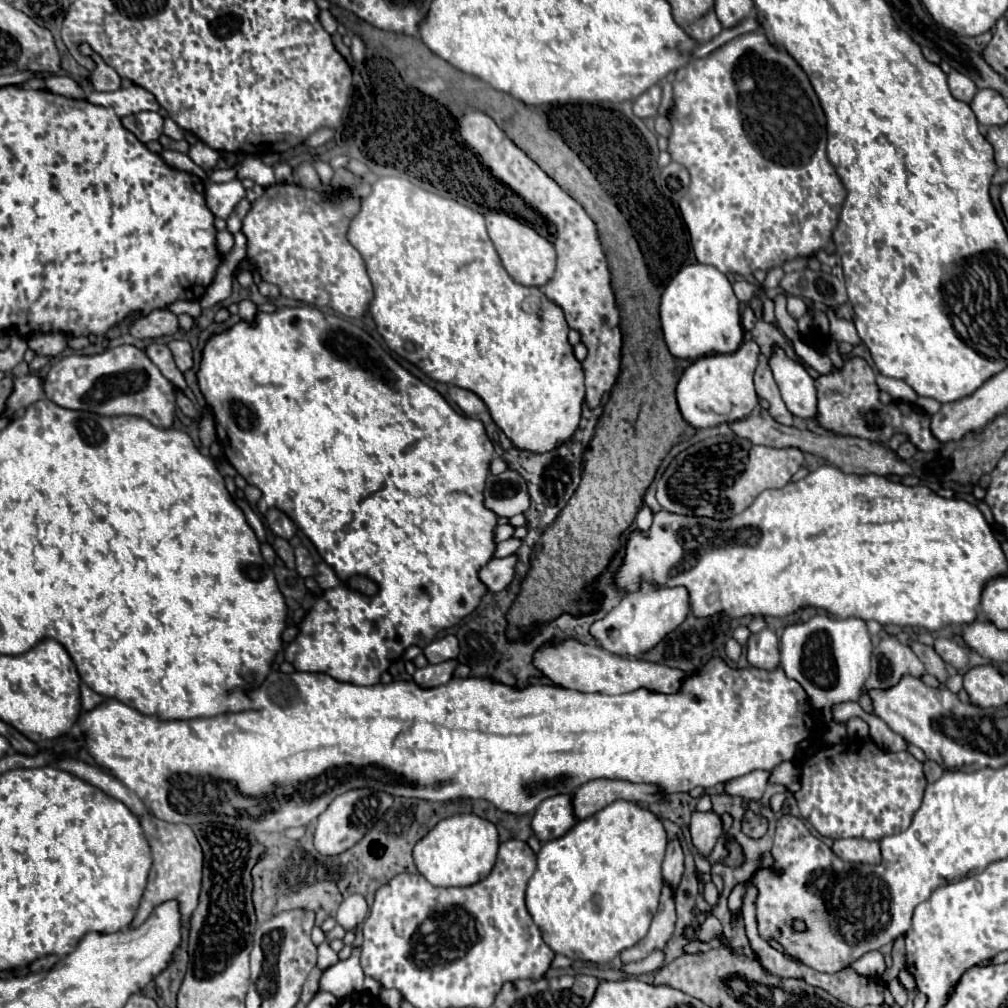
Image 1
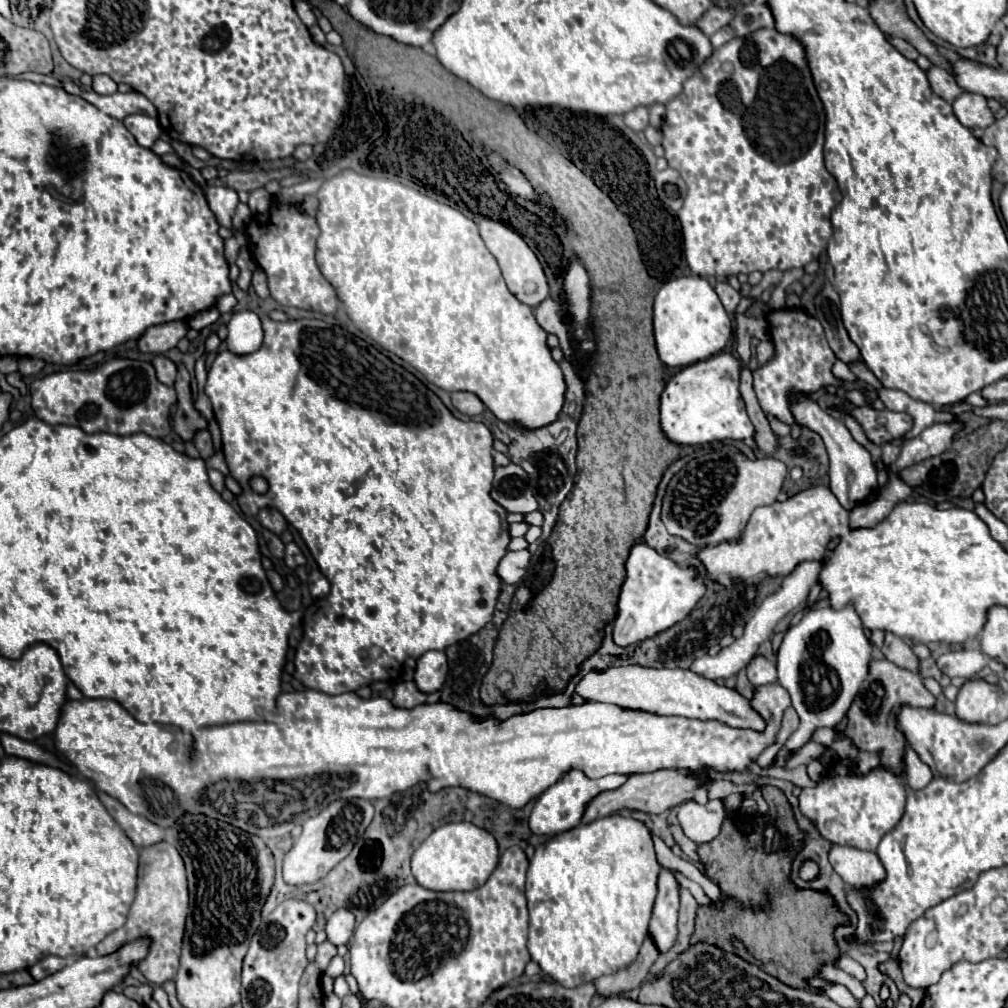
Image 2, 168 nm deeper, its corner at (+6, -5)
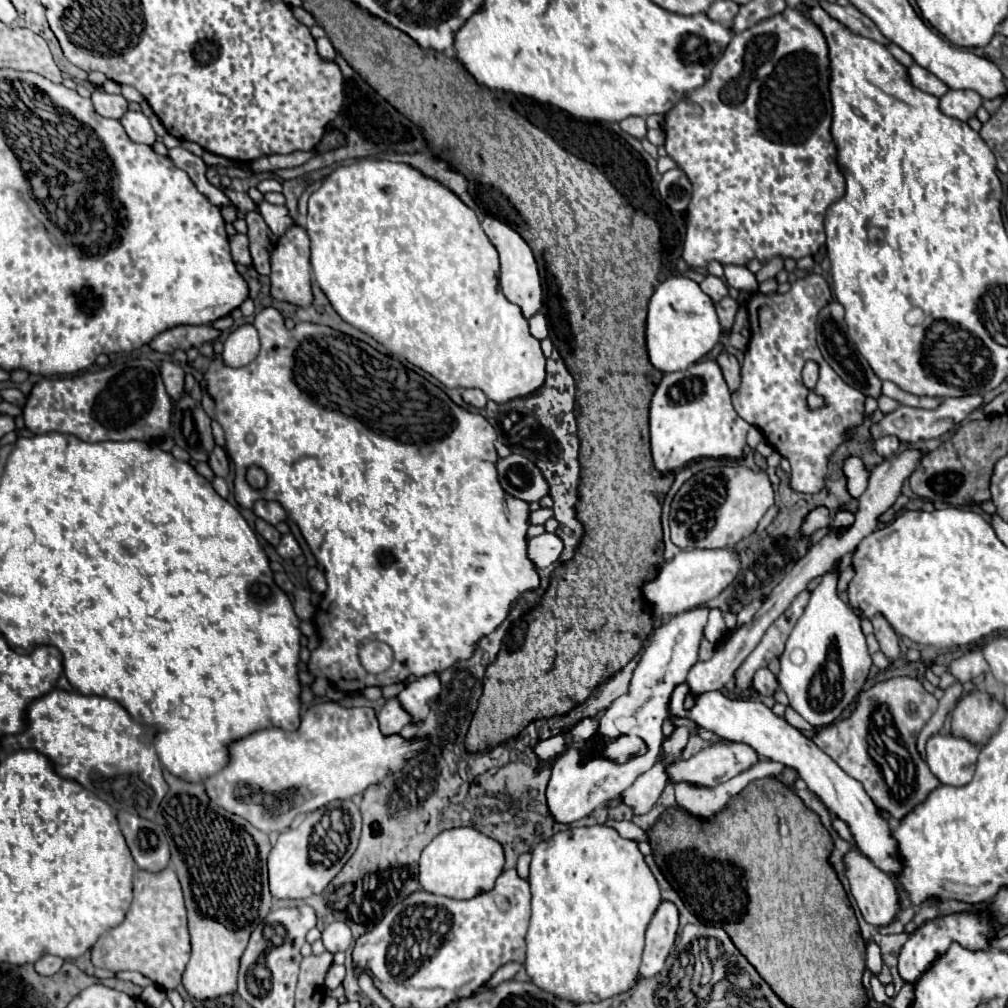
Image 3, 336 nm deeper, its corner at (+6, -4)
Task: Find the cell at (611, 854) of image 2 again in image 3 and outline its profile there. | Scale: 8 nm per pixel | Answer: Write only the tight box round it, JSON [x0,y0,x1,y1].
[523,825,661,1005]

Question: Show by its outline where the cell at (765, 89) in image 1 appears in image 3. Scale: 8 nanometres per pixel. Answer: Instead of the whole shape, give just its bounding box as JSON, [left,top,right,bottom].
[665,7,845,269]

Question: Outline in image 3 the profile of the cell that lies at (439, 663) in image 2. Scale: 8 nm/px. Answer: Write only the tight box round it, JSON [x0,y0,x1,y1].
[399,675,439,723]

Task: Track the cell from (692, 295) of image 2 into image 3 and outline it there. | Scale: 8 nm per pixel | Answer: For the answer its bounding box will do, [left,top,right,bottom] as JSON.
[645,277,721,373]

